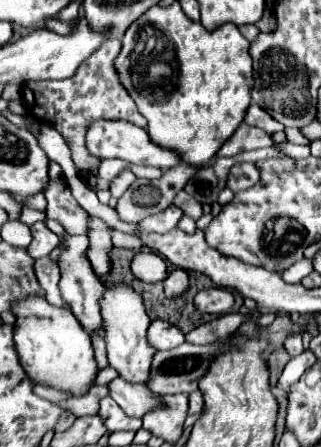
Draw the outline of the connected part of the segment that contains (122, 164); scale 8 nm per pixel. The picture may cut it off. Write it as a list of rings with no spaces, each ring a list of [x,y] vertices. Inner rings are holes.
[[[103,159],[97,178],[96,192],[99,190],[108,190],[110,182],[117,177],[120,172],[126,170],[130,164],[120,159]]]

